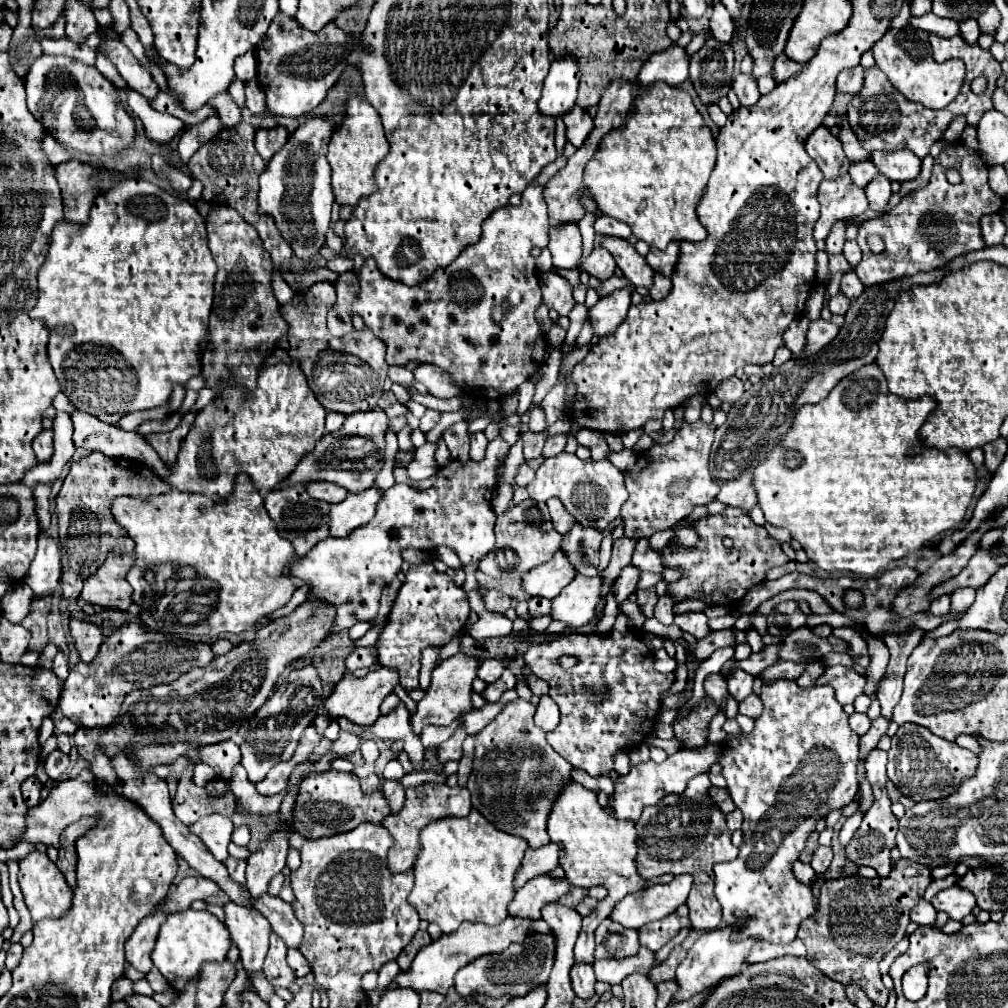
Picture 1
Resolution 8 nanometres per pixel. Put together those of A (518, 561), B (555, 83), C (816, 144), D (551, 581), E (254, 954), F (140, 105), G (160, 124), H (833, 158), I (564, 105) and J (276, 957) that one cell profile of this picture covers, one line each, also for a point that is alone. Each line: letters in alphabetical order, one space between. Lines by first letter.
A
B I
C H
D
E
F G
J

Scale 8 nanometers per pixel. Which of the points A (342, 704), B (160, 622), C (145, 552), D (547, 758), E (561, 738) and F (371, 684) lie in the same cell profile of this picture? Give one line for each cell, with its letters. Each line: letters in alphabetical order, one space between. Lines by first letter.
A F
B C
D
E

